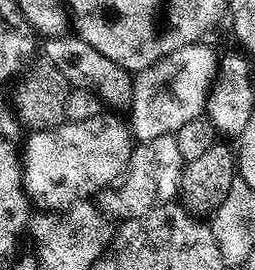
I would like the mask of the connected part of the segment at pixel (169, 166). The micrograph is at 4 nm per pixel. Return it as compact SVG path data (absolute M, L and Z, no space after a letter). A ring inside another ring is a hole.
M173 136L134 144L127 172L112 187L100 190L96 194L95 204L106 217L118 222L147 215L147 211L172 202L178 196L181 170L185 168L185 163L179 155L179 147L175 147Z

